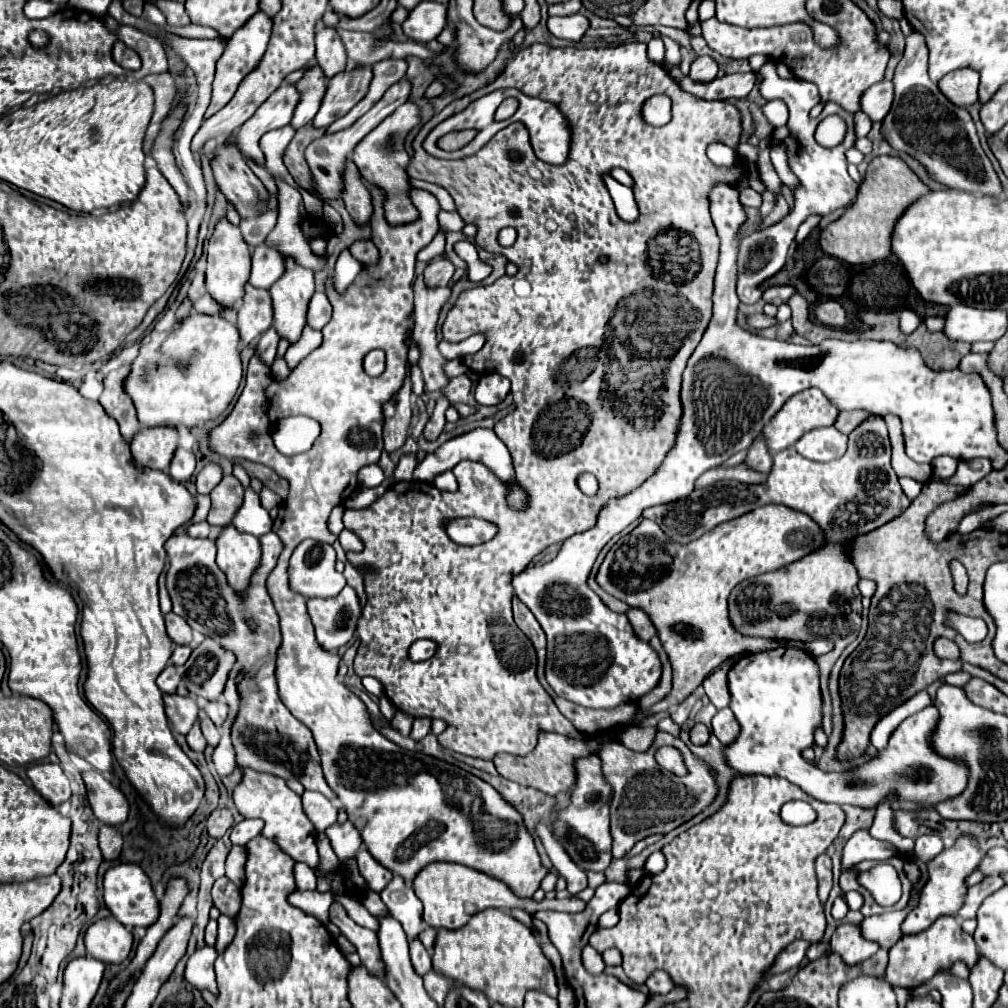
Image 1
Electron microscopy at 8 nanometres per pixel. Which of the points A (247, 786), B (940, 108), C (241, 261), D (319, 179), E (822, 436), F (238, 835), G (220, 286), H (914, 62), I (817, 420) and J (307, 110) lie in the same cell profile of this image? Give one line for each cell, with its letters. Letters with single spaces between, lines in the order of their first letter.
A
B H
C G
D
E
F
I
J

